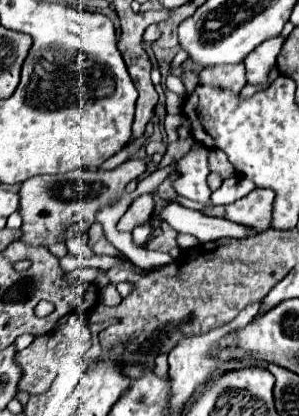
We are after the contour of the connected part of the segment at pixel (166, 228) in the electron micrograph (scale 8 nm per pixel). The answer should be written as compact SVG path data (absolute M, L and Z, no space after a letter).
M160 223L156 235L152 235L148 241L148 249L168 253L174 247L178 247L178 231L172 231L172 227L168 223Z

